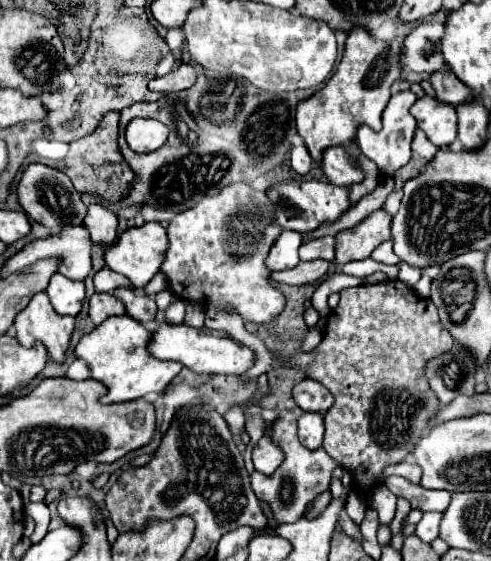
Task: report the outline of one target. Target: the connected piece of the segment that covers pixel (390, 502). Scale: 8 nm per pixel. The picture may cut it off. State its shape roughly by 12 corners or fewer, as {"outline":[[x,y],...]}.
{"outline":[[381,483],[369,497],[381,523],[391,523],[397,497]]}

